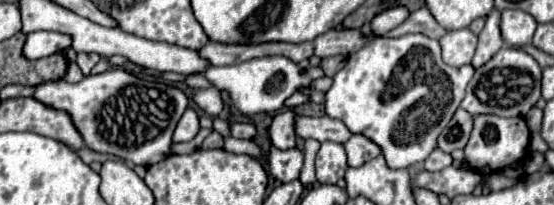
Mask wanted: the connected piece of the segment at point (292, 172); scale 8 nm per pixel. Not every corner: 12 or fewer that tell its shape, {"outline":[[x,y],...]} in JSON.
{"outline":[[270,145],[269,173],[281,183],[299,177],[303,153]]}

